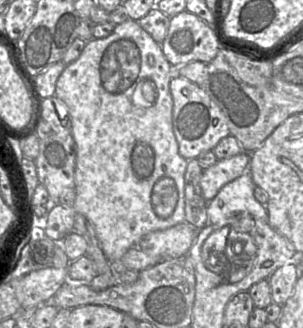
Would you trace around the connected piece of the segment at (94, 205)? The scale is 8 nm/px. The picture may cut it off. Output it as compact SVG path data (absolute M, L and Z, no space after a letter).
M133 19L116 25L114 31L106 38L91 39L80 56L74 62L65 66L58 77L55 88L55 96L66 106L71 120L71 135L76 144L75 161L75 191L76 199L72 206L56 205L45 215L45 233L55 242L61 242L65 236L72 232L75 215L84 215L94 226L100 247L106 258L111 261L119 261L124 254L133 246L138 246L140 240L147 234L170 228L185 220L185 197L184 197L184 176L188 160L179 153L178 142L173 130L173 98L170 91L171 64L165 57L161 44L157 43L149 33L147 33Z

